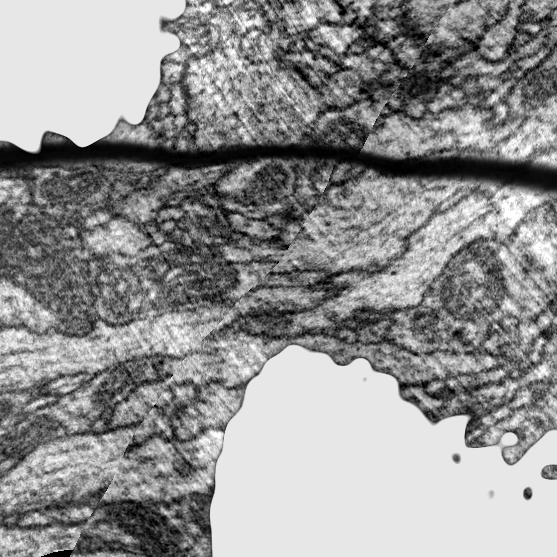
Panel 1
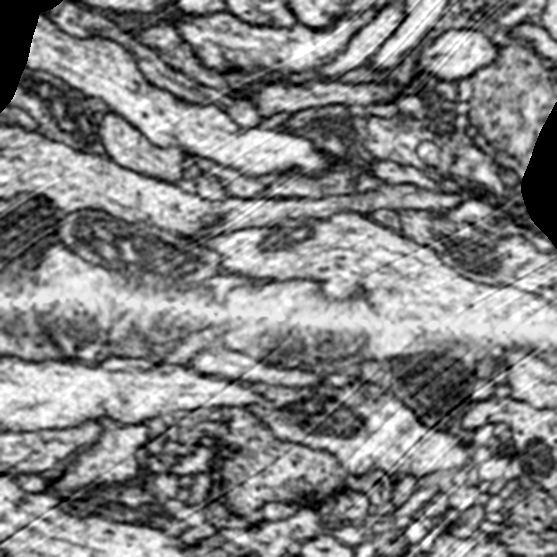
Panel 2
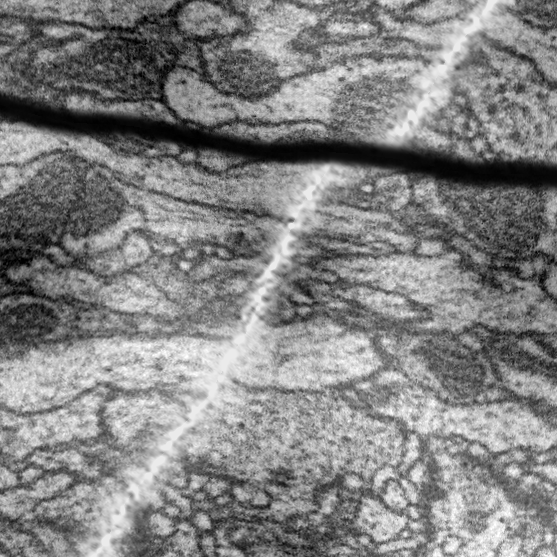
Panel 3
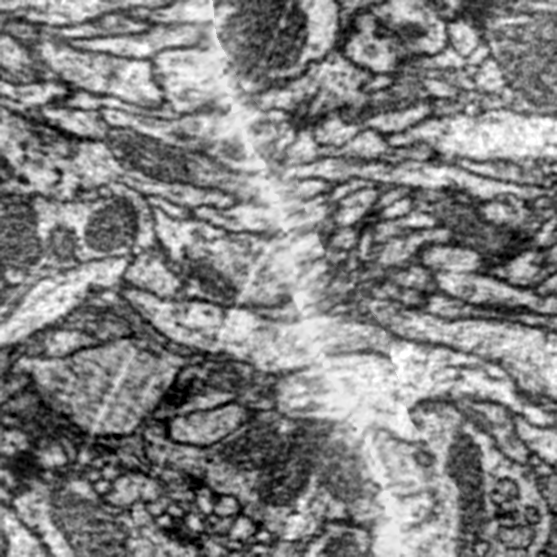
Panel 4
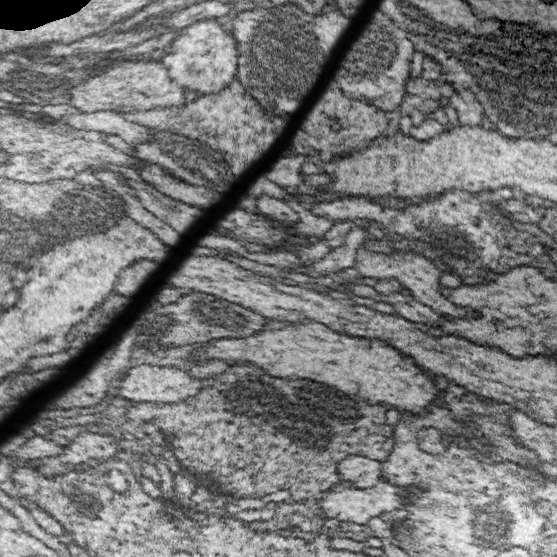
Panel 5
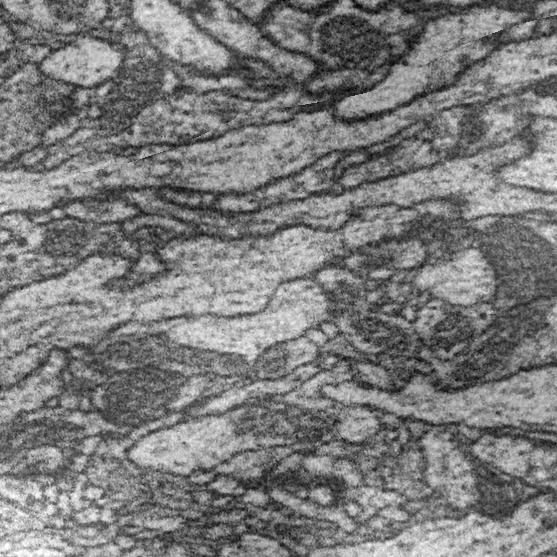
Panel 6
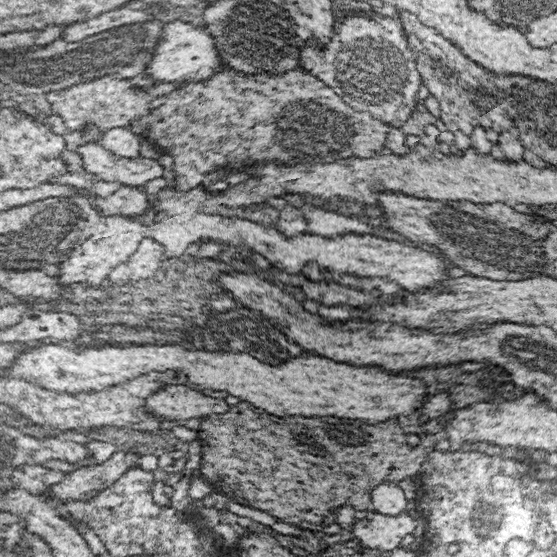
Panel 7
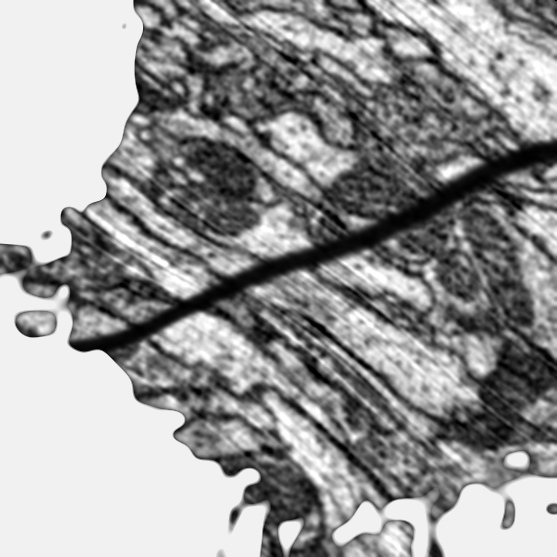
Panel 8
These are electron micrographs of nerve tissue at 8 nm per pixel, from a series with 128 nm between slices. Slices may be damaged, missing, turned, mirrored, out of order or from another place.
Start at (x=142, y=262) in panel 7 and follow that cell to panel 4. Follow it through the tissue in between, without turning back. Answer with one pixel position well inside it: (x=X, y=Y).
(x=148, y=270)

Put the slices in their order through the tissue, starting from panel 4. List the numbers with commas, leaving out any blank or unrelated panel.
4, 5, 7, 3, 1, 2, 6, 8

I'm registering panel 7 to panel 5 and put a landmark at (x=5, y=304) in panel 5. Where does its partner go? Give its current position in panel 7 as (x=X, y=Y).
(x=18, y=284)

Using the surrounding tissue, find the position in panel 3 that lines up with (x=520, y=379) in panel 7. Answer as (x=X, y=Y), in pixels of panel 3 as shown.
(x=500, y=382)

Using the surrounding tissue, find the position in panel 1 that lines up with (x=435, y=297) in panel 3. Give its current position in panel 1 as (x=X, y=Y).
(x=409, y=212)

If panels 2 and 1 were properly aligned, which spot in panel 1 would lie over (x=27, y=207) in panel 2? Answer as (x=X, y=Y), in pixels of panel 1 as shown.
(x=68, y=313)

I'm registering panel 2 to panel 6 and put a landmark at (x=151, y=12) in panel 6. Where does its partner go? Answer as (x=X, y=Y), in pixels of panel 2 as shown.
(x=415, y=25)

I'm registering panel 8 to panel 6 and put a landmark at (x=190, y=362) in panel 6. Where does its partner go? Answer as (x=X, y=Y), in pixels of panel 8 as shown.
(x=242, y=206)

